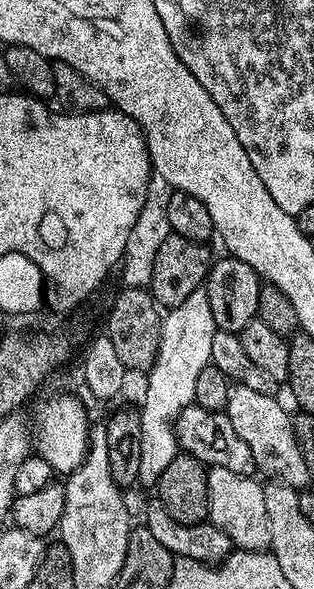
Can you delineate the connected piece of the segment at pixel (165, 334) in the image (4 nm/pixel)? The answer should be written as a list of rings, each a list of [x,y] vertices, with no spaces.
[[[206,290],[189,293],[181,305],[170,308],[162,316],[159,325],[159,348],[151,363],[147,375],[147,388],[143,391],[143,407],[138,408],[141,417],[141,469],[139,483],[154,488],[161,473],[181,454],[181,448],[175,436],[175,419],[180,411],[195,402],[193,389],[201,369],[211,362],[213,337],[216,333],[213,321],[213,309],[209,309],[209,297]]]

